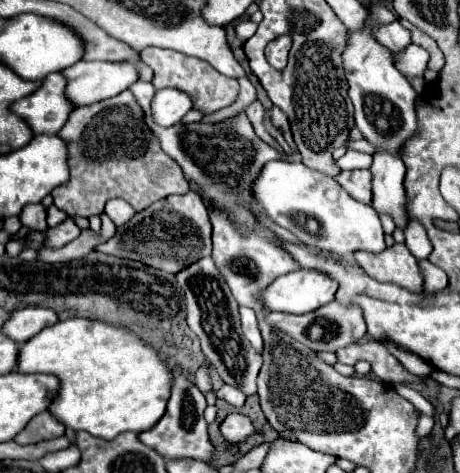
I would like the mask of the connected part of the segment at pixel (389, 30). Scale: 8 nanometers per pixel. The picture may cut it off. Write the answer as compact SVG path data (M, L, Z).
M394 21L390 25L382 25L376 29L376 39L380 43L384 43L384 47L388 47L392 53L396 51L404 51L404 47L408 47L412 43L410 39L410 31L404 29L400 25L400 21Z

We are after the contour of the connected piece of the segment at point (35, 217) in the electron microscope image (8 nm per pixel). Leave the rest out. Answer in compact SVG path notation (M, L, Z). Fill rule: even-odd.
M34 203L24 207L24 211L20 213L20 221L22 225L34 229L34 231L46 231L46 207L42 203Z

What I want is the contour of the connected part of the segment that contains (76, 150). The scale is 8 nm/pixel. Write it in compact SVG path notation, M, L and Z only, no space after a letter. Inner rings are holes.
M130 91L70 113L58 133L66 139L70 167L70 181L52 191L58 209L70 217L92 217L102 215L108 199L120 197L136 211L142 211L172 193L186 193L190 189L182 169L160 149L142 117L142 109Z

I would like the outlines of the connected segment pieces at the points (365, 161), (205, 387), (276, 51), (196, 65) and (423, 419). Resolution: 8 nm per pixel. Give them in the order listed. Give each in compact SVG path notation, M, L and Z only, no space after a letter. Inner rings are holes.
M348 147L346 155L342 159L336 161L337 165L340 165L342 169L368 169L372 165L372 155L366 155L366 153L360 153L360 151L354 151Z
M204 361L204 365L196 371L196 387L206 393L212 389L212 379L210 379L210 363Z
M280 35L276 41L268 43L266 47L266 59L274 69L284 69L288 61L288 51L292 47L292 37Z
M146 47L144 51L140 51L140 57L154 71L152 84L157 90L171 87L186 91L188 95L192 95L192 107L202 111L204 115L230 107L238 99L238 91L240 91L238 81L220 75L210 63L204 63L202 59L188 57L188 55L172 51L172 49L158 49L158 47Z
M420 413L416 429L416 434L419 437L419 439L423 439L428 435L430 435L433 426L434 426L434 419L432 417Z

